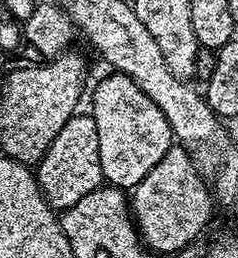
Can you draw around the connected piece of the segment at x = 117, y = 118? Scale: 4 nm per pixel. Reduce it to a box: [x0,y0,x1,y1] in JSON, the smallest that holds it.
[95,74,173,190]

